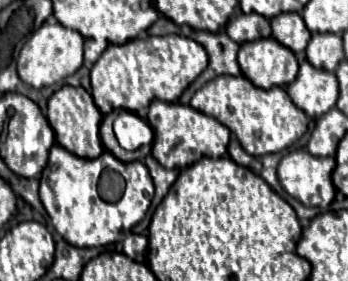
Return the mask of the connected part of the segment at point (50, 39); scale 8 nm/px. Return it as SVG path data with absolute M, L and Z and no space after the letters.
M54 19L42 23L42 27L38 27L32 33L32 37L24 43L24 47L20 51L20 57L18 57L20 79L24 83L40 89L40 87L58 83L68 75L74 75L82 65L82 41L84 41L84 37L78 31L64 27Z

